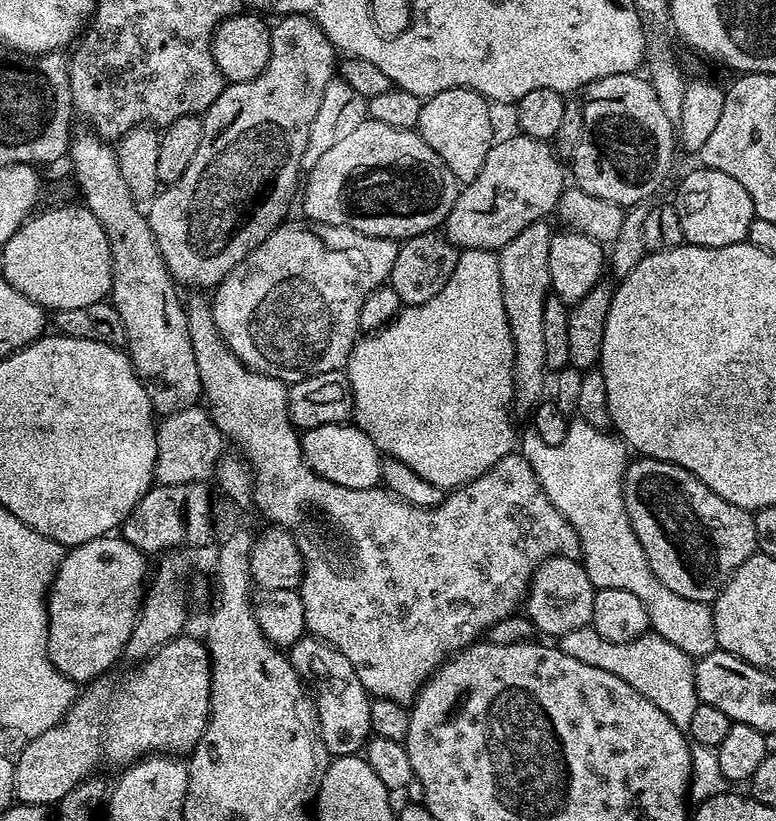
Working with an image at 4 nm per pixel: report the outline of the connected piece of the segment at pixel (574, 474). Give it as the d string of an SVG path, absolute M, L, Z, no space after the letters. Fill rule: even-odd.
M581 418L569 419L566 438L558 446L546 446L535 432L525 432L518 440L519 451L530 462L546 498L574 526L580 539L582 563L594 588L626 590L636 595L645 607L651 631L687 656L699 658L717 651L711 607L666 590L654 570L650 570L630 526L624 505L624 472L630 463L630 452L619 435Z

